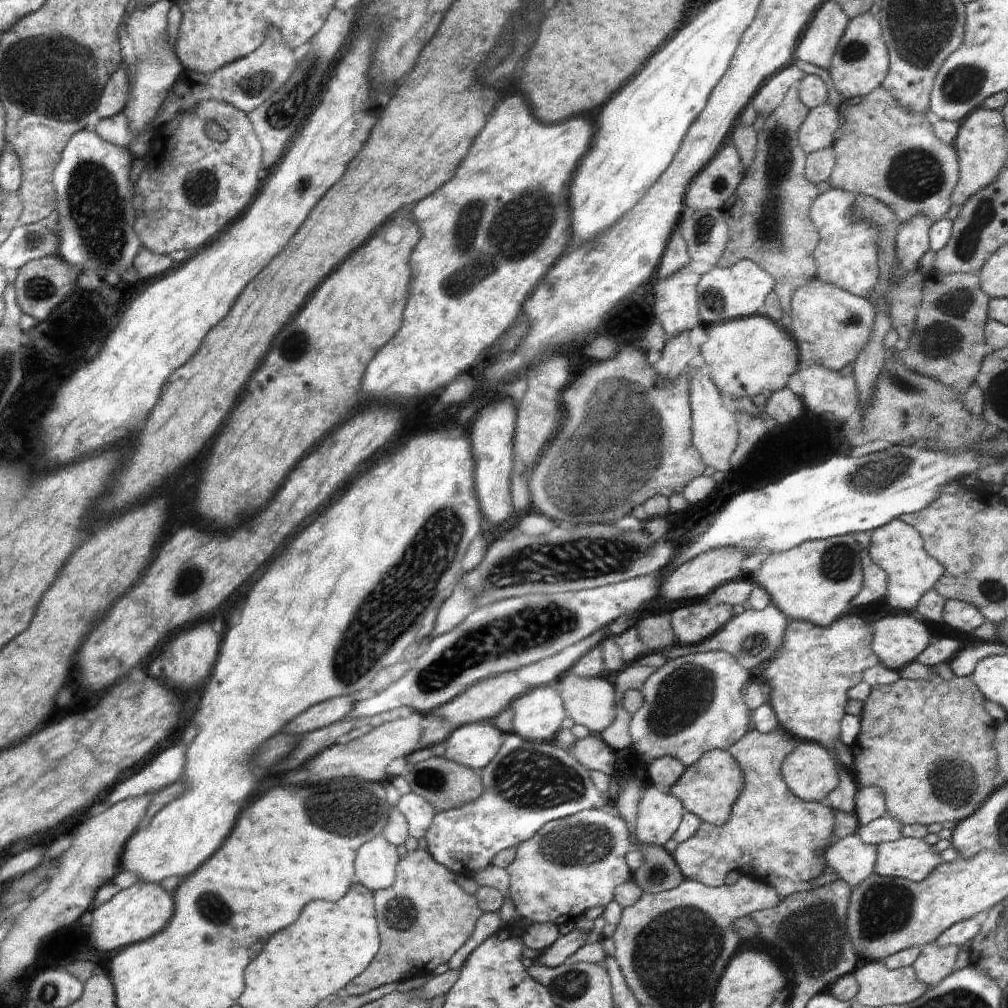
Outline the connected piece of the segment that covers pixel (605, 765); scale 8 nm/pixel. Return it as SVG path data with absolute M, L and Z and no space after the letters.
M590 733L588 736L578 739L569 752L586 768L602 772L610 779L617 770L615 751L603 741L599 734Z

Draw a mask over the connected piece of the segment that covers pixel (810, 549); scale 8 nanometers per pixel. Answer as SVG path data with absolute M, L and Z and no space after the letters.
M852 533L828 539L807 540L789 551L770 553L758 564L758 570L747 577L768 592L771 602L789 620L804 620L826 627L848 614L850 602L856 594L860 594L864 586L861 554L860 544Z

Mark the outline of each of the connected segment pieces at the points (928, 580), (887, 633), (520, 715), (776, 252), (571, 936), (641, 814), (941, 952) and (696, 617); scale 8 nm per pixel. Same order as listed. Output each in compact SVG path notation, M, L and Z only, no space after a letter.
M899 518L872 531L869 555L888 573L886 599L898 612L910 612L917 608L920 598L928 590L936 589L938 580L945 574L945 565L926 552L921 533Z
M892 614L874 623L874 654L879 662L896 670L917 660L930 642L924 622L908 614Z
M548 685L534 687L519 696L510 705L514 709L514 733L534 742L554 742L552 738L556 732L560 731L562 718L566 718L565 706L562 706L560 694L554 688L550 688Z
M794 86L788 89L778 108L769 113L762 130L757 133L756 156L754 156L750 168L745 170L740 186L719 209L720 216L728 225L729 239L717 266L728 268L742 259L753 260L756 264L761 265L776 281L773 292L778 295L781 309L787 313L790 312L790 304L798 288L806 286L810 280L817 278L813 252L820 242L820 236L808 216L808 210L819 194L816 185L804 176L806 156L804 156L804 150L798 142L800 125L808 116L808 112L810 112L810 108L801 100L798 87Z
M573 928L568 934L560 935L558 940L541 952L537 961L540 964L548 967L556 967L568 961L568 958L582 948L589 939L589 934L582 934L578 928Z
M650 783L638 804L634 834L644 844L663 846L677 832L682 818L681 800Z
M928 943L923 945L911 967L916 970L918 980L932 987L934 984L941 984L952 972L956 954L958 954L958 947Z
M696 600L671 613L674 636L679 644L700 644L718 632L732 617L732 606Z

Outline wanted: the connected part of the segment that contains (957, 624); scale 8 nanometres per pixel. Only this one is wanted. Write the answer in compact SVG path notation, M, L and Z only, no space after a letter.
M945 599L943 626L950 630L962 630L971 634L985 620L976 606L960 602L960 600Z

